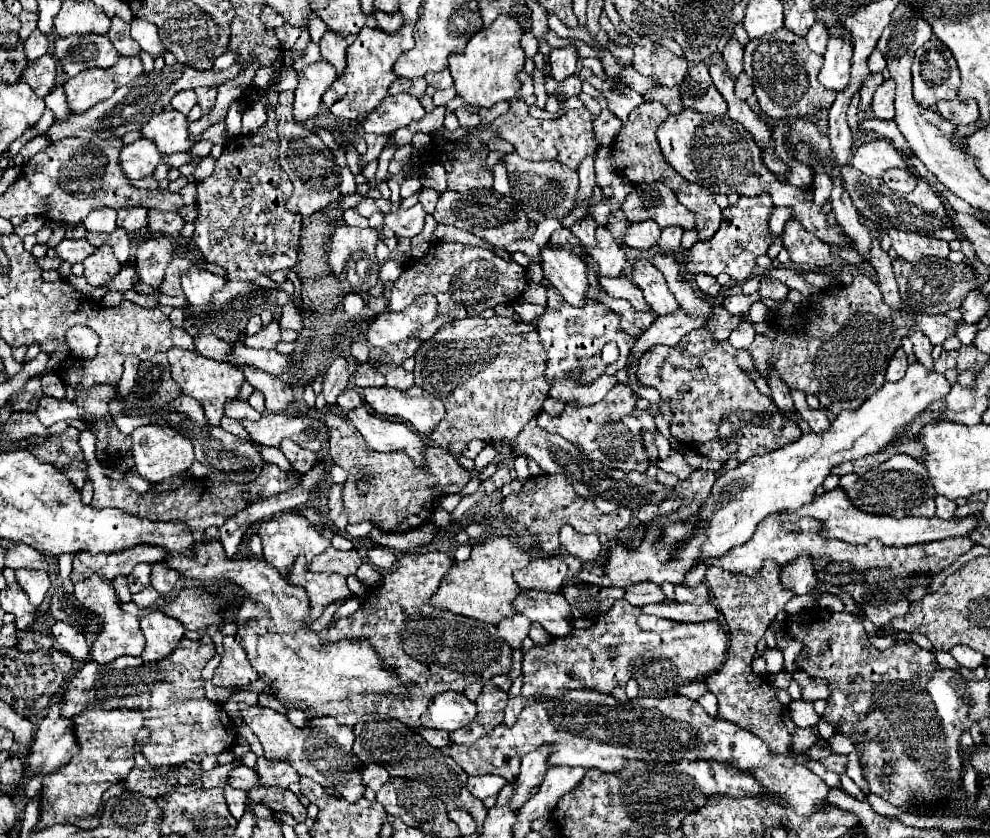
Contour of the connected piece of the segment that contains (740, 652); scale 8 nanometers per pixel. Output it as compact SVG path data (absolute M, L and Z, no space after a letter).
M770 560L762 566L762 572L758 572L758 576L754 576L754 580L750 580L746 576L734 576L732 572L726 572L720 568L706 570L706 584L712 592L716 606L720 608L720 612L726 620L728 632L730 632L728 658L726 658L722 670L718 670L718 674L710 674L706 682L708 682L710 692L714 692L718 698L718 718L728 720L728 722L752 732L754 736L758 736L760 740L764 740L768 744L772 754L790 756L792 760L796 760L796 764L806 766L808 762L812 762L810 754L808 752L796 754L790 748L792 736L798 728L790 720L790 710L778 702L774 688L768 682L764 682L760 676L756 676L750 666L752 658L756 654L756 642L764 636L768 624L774 622L776 614L794 596L790 590L782 588L778 574L780 574L778 566L770 564Z

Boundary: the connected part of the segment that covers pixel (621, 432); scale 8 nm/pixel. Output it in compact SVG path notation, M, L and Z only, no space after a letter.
M616 384L602 402L594 406L574 406L568 402L560 416L550 416L542 412L538 416L538 424L546 432L554 432L572 442L578 450L582 450L590 460L598 460L604 466L618 468L622 472L646 472L650 466L646 448L642 444L642 430L638 418L632 414L636 410L636 394L626 384Z

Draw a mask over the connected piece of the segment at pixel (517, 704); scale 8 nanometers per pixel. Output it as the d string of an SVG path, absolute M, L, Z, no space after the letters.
M522 696L510 698L510 700L508 700L508 706L506 706L506 716L504 716L504 724L506 724L506 726L512 726L512 722L516 722L516 718L520 716L522 708L524 708L524 698L522 698Z

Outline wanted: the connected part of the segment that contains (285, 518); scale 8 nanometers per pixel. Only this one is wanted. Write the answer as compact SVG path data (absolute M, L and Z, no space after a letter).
M286 512L286 514L280 514L280 516L260 522L258 536L262 538L262 546L264 546L264 560L270 562L272 566L276 566L282 576L288 574L290 564L296 560L296 556L314 558L316 554L324 552L330 546L330 540L322 538L318 534L318 530L298 512Z

